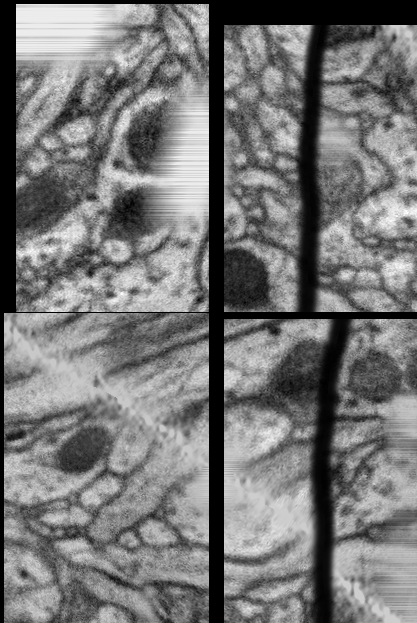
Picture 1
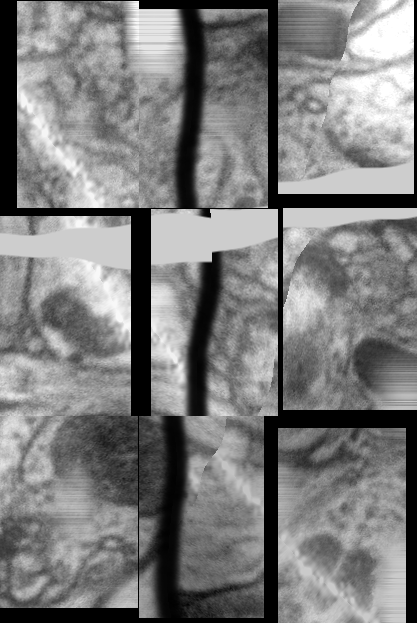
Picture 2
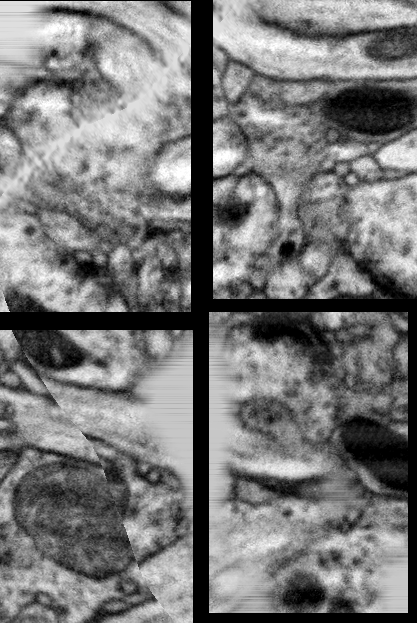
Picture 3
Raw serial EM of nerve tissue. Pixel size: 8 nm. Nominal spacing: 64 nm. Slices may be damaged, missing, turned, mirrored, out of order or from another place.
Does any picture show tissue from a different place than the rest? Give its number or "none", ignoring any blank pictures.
none

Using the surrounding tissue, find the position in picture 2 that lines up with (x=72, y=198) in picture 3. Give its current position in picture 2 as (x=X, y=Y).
(x=118, y=146)

